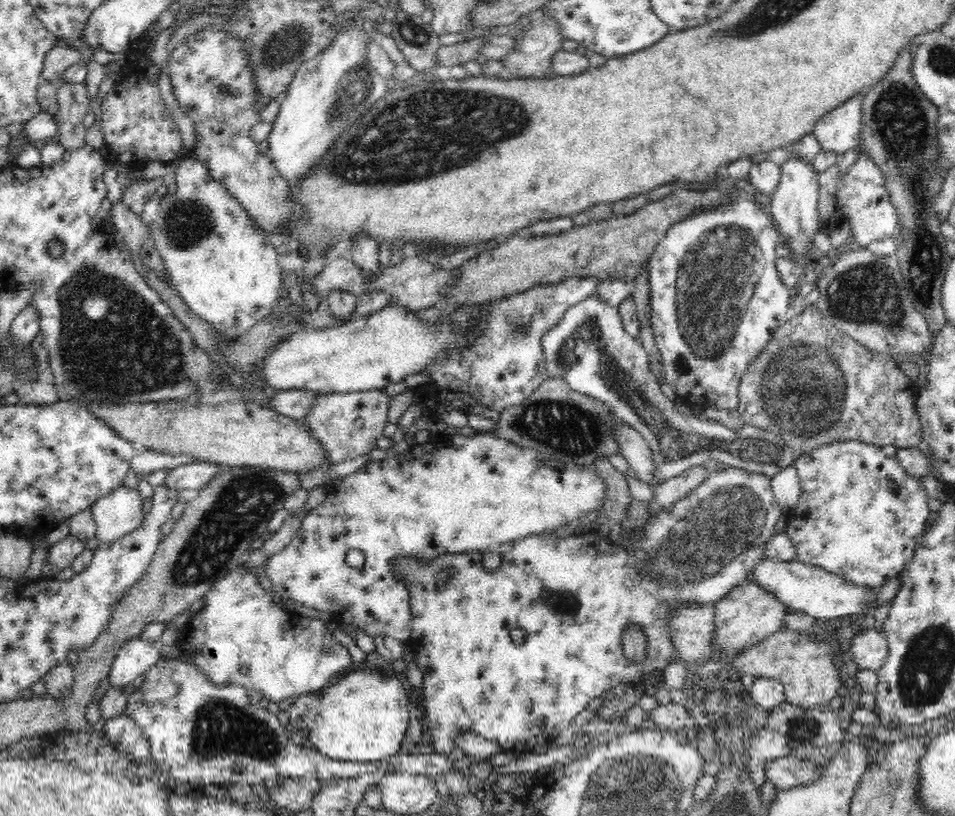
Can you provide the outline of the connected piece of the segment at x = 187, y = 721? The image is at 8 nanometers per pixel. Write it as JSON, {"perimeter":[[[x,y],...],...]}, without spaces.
{"perimeter":[[[184,656],[177,659],[160,658],[152,668],[144,672],[141,686],[128,698],[125,715],[136,722],[144,735],[148,737],[152,760],[158,770],[172,775],[174,780],[184,783],[186,790],[194,790],[205,786],[226,787],[232,784],[263,784],[279,777],[292,779],[314,778],[323,784],[341,779],[356,779],[364,772],[375,772],[378,768],[388,772],[411,772],[415,775],[426,775],[433,780],[439,774],[452,772],[453,763],[447,756],[437,754],[398,753],[388,760],[378,762],[341,762],[323,756],[311,745],[301,747],[291,739],[282,727],[278,716],[257,704],[257,698],[249,690],[238,684],[218,685],[212,683],[206,673],[198,669],[196,663]]]}

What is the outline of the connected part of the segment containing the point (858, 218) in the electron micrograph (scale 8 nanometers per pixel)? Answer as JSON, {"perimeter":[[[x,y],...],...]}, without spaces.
{"perimeter":[[[867,152],[857,156],[845,175],[838,175],[836,212],[834,221],[848,220],[852,236],[858,244],[862,245],[862,248],[867,248],[873,242],[898,235],[898,216],[890,201],[884,175],[878,163]]]}

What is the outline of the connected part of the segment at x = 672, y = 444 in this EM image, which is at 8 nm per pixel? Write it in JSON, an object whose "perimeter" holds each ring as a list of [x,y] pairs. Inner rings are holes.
{"perimeter":[[[596,294],[570,308],[560,323],[555,324],[552,330],[548,330],[542,336],[541,343],[548,377],[559,377],[574,392],[602,401],[618,419],[635,428],[649,442],[653,454],[652,460],[656,465],[656,474],[654,474],[656,478],[649,485],[650,488],[657,487],[664,481],[682,474],[688,468],[700,466],[706,460],[717,460],[720,467],[742,468],[772,477],[782,468],[794,465],[797,459],[792,449],[788,448],[779,436],[764,429],[745,424],[739,431],[734,431],[719,422],[680,413],[674,407],[674,402],[662,393],[660,384],[650,371],[648,353],[645,348],[637,344],[635,339],[625,331],[619,308],[603,302],[602,298]]]}

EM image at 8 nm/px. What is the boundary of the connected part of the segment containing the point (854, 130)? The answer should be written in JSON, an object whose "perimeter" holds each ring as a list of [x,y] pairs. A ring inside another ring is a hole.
{"perimeter":[[[855,94],[815,122],[812,136],[820,148],[841,157],[847,150],[858,148],[863,129],[862,105],[863,96]]]}

